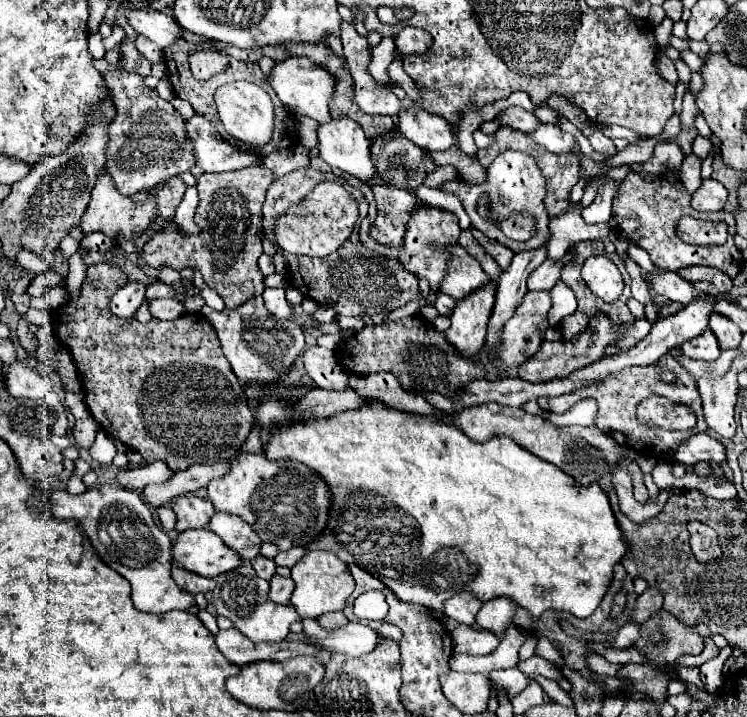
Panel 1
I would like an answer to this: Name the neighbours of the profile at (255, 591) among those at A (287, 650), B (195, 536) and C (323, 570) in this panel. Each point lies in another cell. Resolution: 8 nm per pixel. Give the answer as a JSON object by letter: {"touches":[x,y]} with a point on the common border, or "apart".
{"A":{"touches":[257,642]},"B":{"touches":[228,570]},"C":{"touches":[296,610]}}

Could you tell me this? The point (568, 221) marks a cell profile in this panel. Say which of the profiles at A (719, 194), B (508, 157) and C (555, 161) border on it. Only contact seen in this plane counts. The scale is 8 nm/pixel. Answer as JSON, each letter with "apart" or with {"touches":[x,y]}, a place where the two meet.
{"A":"apart","B":{"touches":[549,229]},"C":{"touches":[561,213]}}

